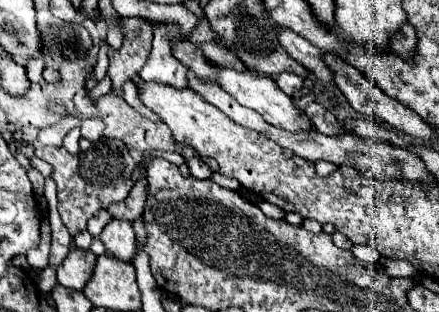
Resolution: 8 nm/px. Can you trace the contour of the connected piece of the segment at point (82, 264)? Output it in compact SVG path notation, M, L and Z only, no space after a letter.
M72 247L68 257L56 267L60 285L82 291L90 279L90 273L94 271L94 263L96 263L96 255L90 249Z

